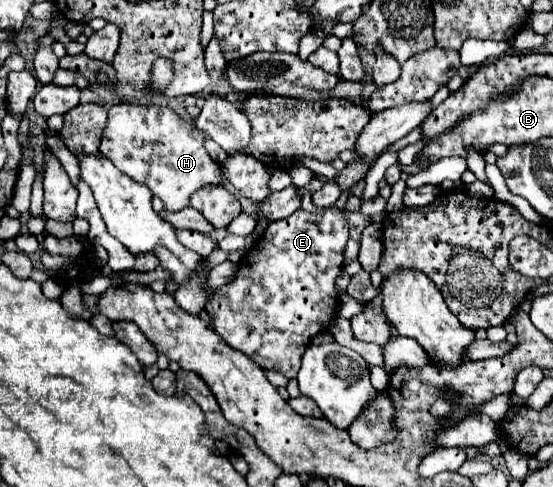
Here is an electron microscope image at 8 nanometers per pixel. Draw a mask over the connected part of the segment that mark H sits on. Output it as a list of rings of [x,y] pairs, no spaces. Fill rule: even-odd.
[[[120,102],[110,108],[108,116],[108,128],[104,130],[100,152],[106,154],[106,158],[110,158],[110,162],[114,162],[114,166],[118,166],[118,170],[122,170],[126,176],[140,184],[146,184],[152,196],[164,202],[164,208],[168,212],[178,212],[186,208],[190,196],[198,188],[208,184],[222,184],[222,172],[204,148],[206,134],[198,128],[192,128],[188,122],[180,120],[180,116],[168,106],[160,106],[158,102]]]

